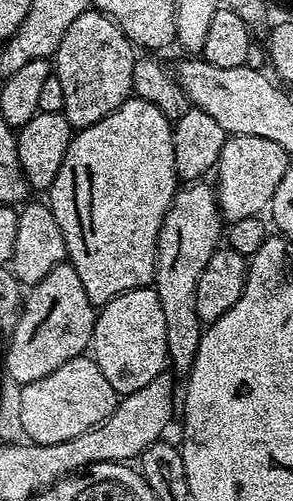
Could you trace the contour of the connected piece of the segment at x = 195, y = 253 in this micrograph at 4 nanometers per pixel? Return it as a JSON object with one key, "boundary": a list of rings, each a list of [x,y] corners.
{"boundary":[[[191,182],[176,191],[175,200],[165,214],[159,231],[153,287],[161,298],[161,310],[165,313],[167,358],[170,367],[179,374],[190,372],[197,358],[197,346],[204,329],[197,314],[197,278],[201,278],[205,262],[209,262],[215,249],[220,247],[224,232],[225,221],[219,210],[216,189],[212,185],[210,188],[207,182]]]}

